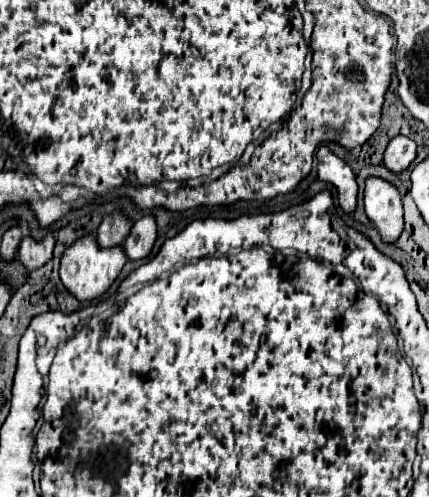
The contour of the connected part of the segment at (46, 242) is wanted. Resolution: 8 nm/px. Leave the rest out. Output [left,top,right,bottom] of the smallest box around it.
[17,230,55,270]

